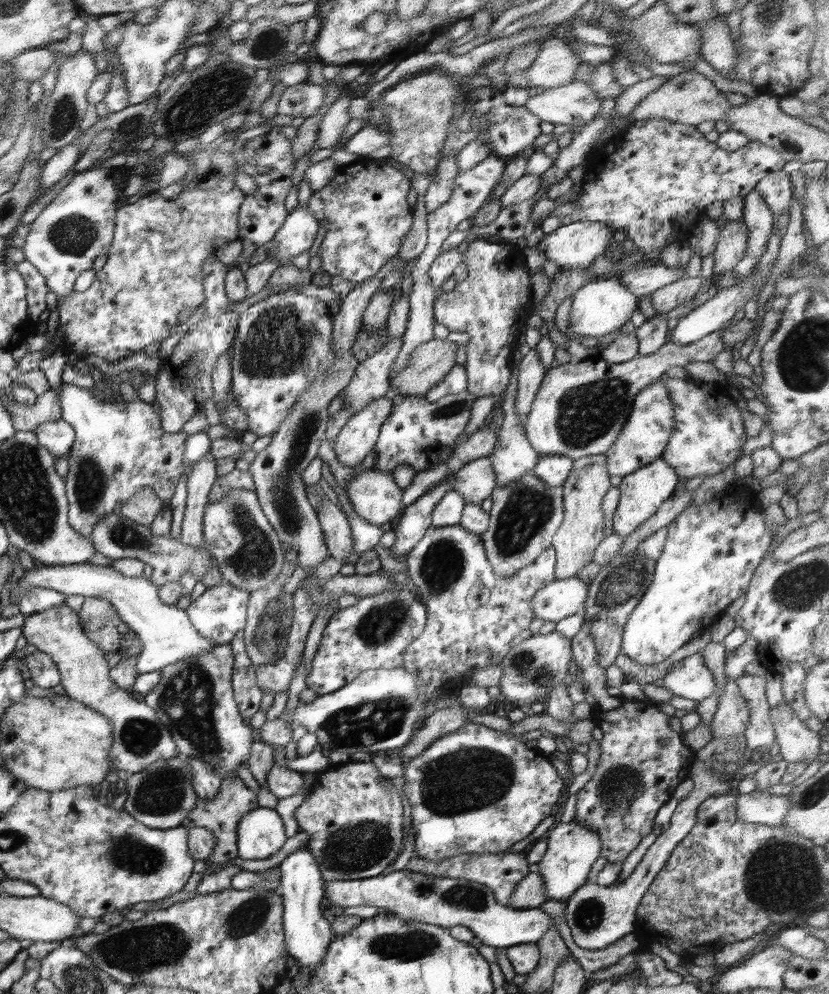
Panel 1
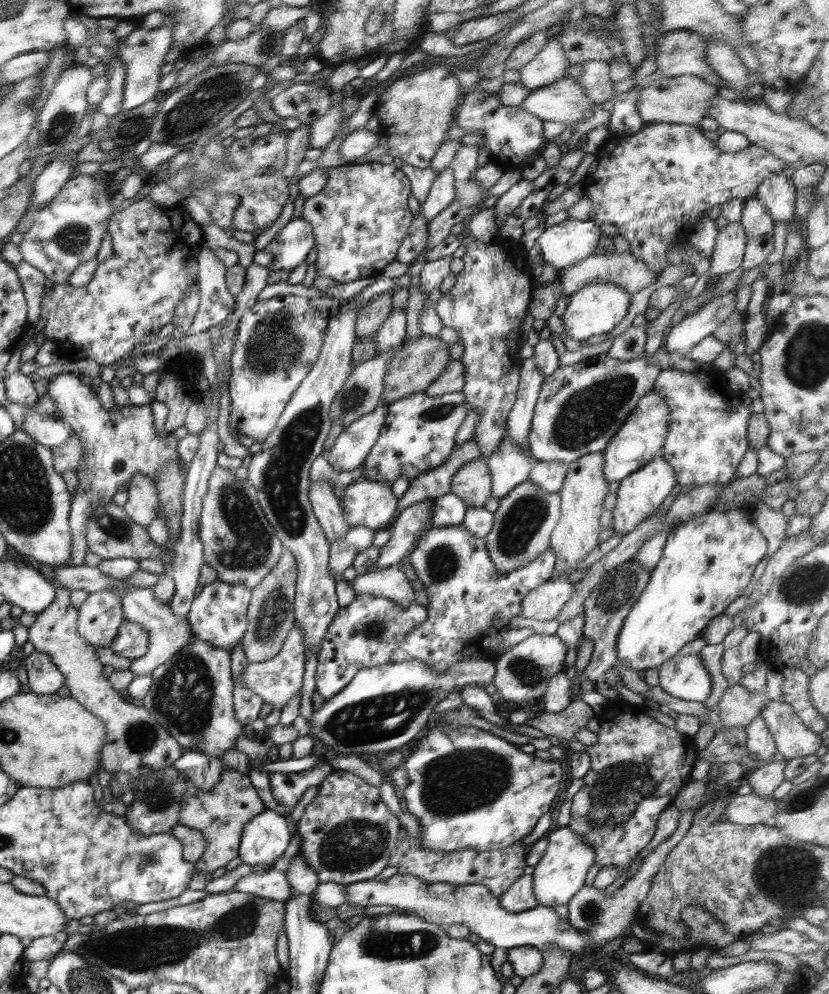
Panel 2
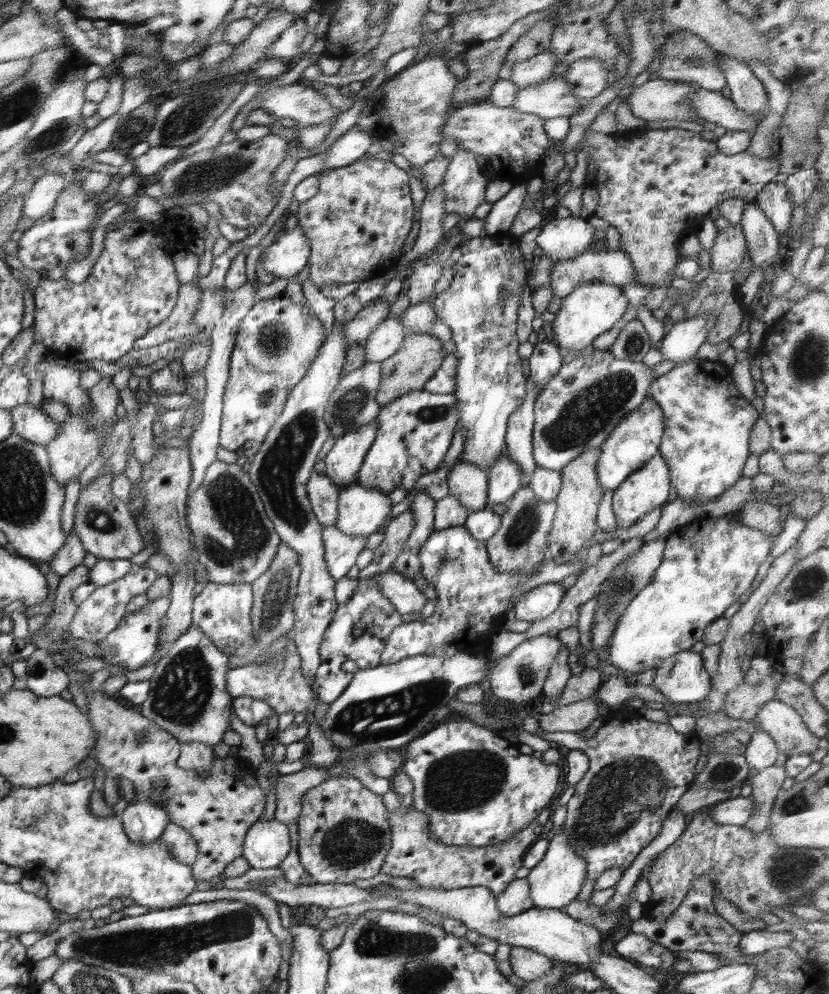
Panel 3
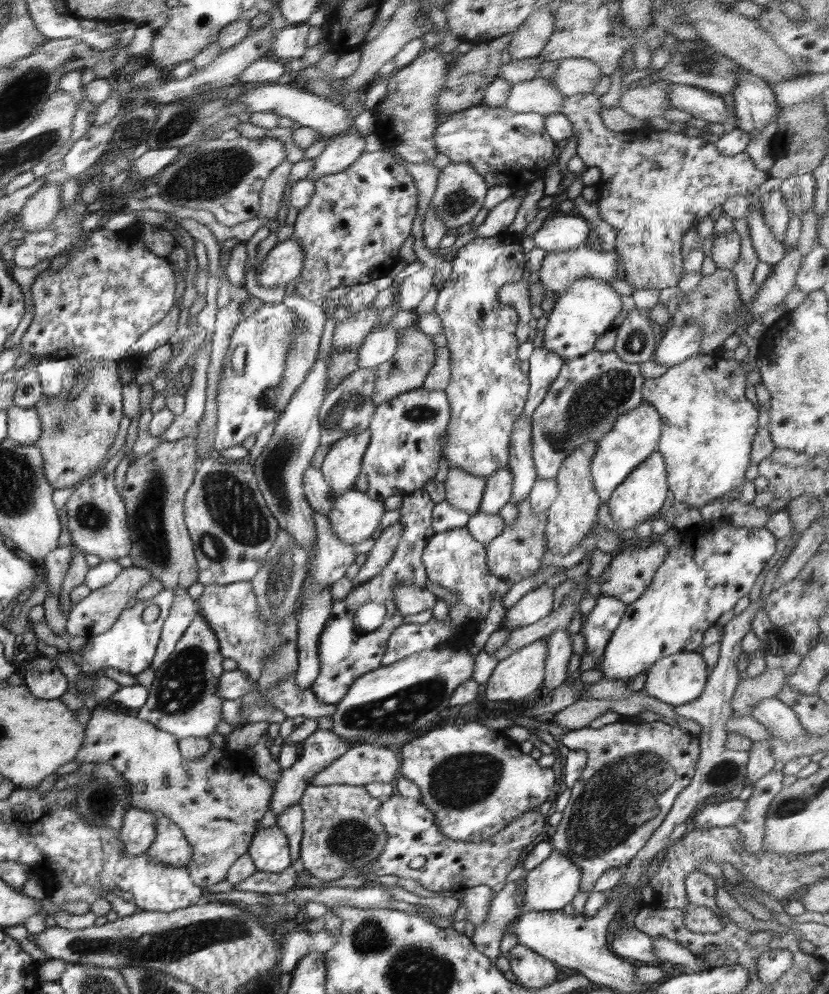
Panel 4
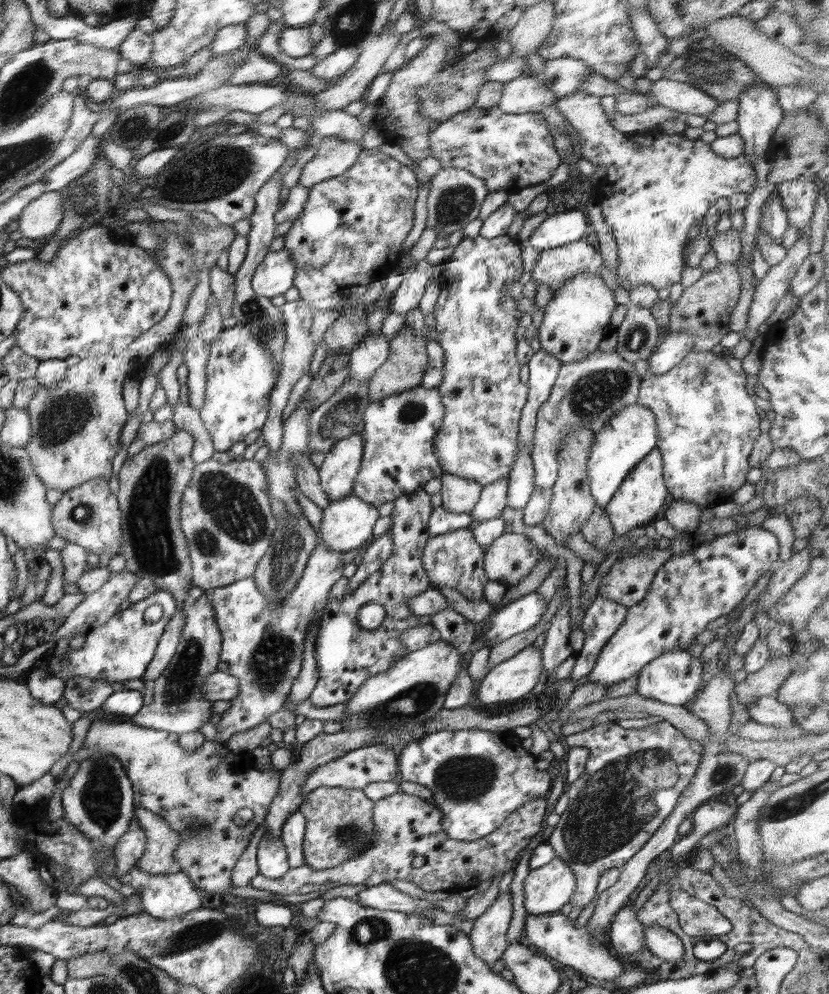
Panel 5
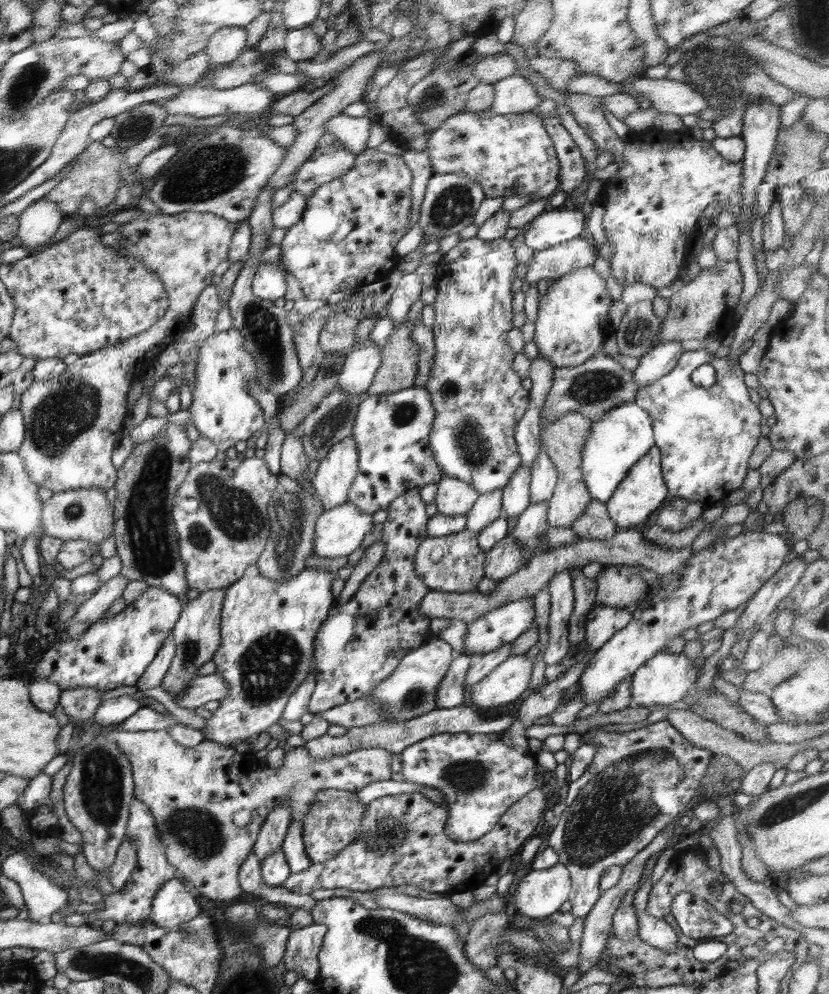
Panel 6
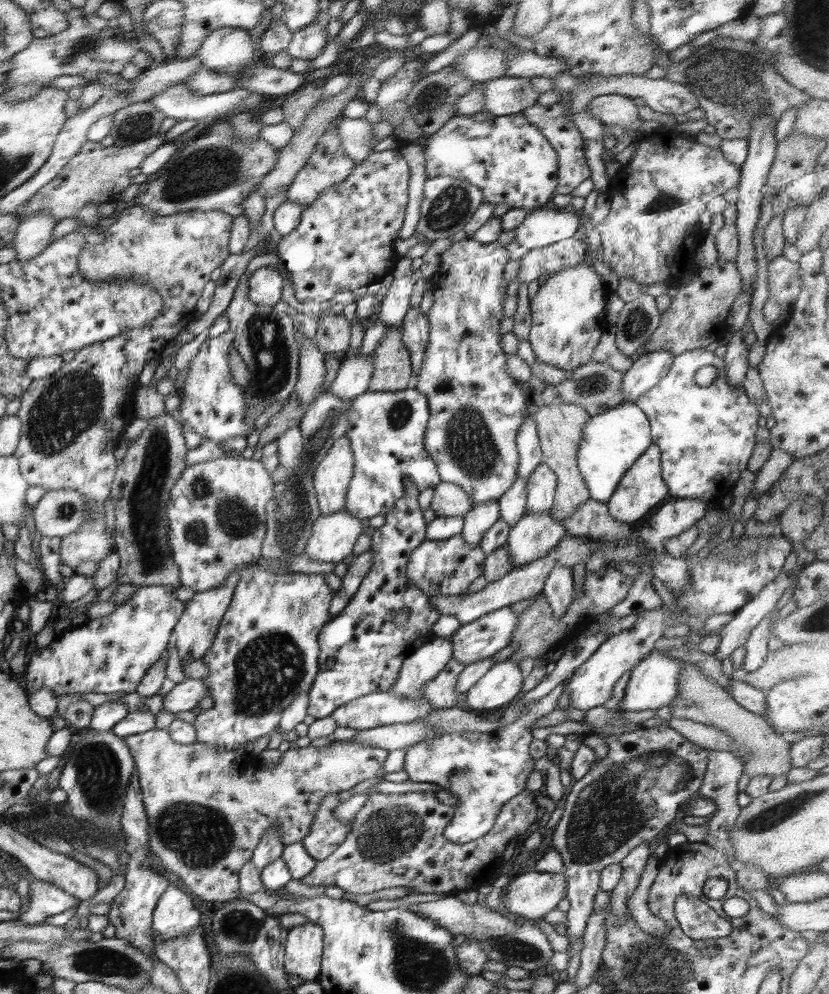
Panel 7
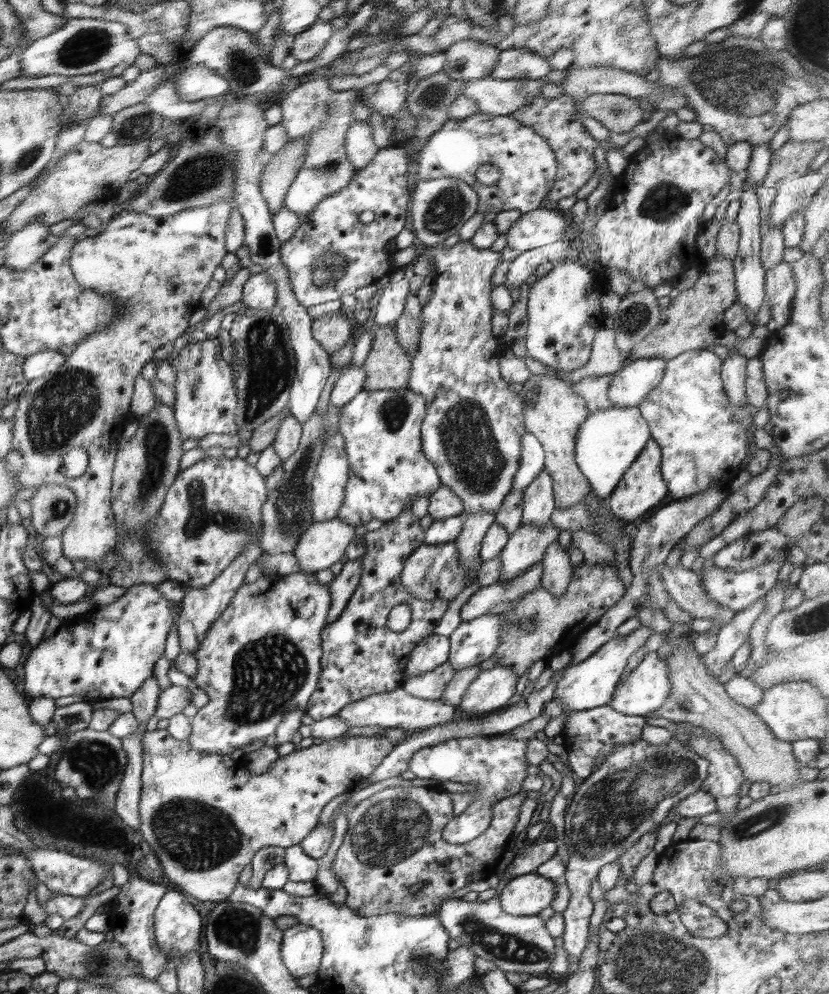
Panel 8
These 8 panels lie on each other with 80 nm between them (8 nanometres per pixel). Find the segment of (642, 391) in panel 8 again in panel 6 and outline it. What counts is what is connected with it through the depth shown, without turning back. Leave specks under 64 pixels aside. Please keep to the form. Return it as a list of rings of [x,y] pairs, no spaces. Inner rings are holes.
[[[678,341],[658,342],[641,357],[639,367],[633,372],[639,388],[668,374],[676,366],[684,351]]]

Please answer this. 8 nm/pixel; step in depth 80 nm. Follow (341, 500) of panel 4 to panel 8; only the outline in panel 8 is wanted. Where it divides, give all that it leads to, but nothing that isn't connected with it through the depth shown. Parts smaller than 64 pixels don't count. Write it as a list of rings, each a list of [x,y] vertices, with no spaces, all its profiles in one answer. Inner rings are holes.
[[[334,518],[328,522],[313,522],[300,537],[292,553],[298,559],[300,573],[315,574],[329,569],[346,554],[348,545],[354,540],[354,526]]]

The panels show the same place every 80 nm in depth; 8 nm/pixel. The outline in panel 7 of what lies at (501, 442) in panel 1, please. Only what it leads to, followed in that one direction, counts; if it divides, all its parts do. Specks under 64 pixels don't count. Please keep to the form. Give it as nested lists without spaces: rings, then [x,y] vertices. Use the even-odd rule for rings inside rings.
[[[482,502],[476,504],[463,517],[462,538],[470,546],[479,546],[484,534],[500,519],[498,502]]]

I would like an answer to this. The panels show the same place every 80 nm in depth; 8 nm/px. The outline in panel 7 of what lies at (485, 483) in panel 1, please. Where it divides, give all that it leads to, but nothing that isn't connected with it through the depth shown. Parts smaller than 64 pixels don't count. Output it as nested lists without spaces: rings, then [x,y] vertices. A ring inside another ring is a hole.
[[[441,481],[434,488],[434,498],[430,506],[437,517],[448,518],[452,516],[464,517],[473,506],[468,498],[468,492],[462,488]]]

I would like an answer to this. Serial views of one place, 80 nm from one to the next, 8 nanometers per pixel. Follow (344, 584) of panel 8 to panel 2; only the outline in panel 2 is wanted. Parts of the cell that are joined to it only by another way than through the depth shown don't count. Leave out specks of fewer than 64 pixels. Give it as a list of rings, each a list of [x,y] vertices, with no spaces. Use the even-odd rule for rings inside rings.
[[[428,499],[428,502],[418,502],[399,511],[394,522],[388,526],[392,536],[388,544],[380,547],[380,556],[374,568],[397,566],[413,550],[412,545],[422,535],[428,521],[428,512],[433,509],[434,502],[434,499]]]

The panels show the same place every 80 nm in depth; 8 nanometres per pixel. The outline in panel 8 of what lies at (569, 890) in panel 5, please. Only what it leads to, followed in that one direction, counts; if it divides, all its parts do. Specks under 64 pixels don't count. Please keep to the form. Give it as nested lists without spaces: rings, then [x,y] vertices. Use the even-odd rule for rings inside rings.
[[[535,873],[514,877],[498,889],[499,901],[505,913],[514,916],[539,915],[554,902],[557,884]]]

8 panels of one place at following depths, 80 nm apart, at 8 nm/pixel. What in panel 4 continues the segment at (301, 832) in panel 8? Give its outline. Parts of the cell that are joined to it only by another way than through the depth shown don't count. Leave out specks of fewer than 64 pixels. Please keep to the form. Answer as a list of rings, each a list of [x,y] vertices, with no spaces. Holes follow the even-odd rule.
[[[102,703],[98,704],[91,711],[84,730],[84,743],[75,761],[111,764],[128,783],[132,807],[165,816],[183,830],[193,850],[192,860],[185,867],[199,887],[212,886],[226,879],[228,869],[240,856],[247,853],[253,834],[260,828],[259,822],[266,814],[273,795],[273,782],[269,783],[258,776],[253,769],[238,767],[233,753],[227,749],[211,746],[202,758],[184,760],[176,736],[163,732],[138,715],[132,716],[121,708],[108,708]],[[358,743],[350,747],[340,758],[333,760],[322,772],[316,773],[310,784],[314,786],[331,784],[364,786],[369,782],[393,783],[399,774],[400,761],[397,748]]]

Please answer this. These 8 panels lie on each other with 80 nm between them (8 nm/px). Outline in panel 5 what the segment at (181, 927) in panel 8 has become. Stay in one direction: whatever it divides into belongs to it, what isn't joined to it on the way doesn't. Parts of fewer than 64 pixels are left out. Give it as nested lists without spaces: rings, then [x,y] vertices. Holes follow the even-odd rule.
[[[136,864],[125,875],[122,875],[119,881],[122,884],[132,886],[134,890],[139,890],[141,892],[140,902],[143,906],[143,911],[162,920],[179,919],[187,912],[192,912],[202,907],[202,897],[204,894],[196,888],[190,877],[181,870],[177,873],[156,873],[153,875],[143,871]]]

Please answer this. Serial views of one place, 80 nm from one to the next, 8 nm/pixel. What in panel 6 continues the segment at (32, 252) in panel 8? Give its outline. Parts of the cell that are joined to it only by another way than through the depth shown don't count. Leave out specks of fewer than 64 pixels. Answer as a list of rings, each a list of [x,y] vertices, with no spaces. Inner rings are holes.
[[[46,199],[37,200],[18,217],[17,236],[29,254],[35,246],[48,244],[52,236],[58,232],[60,224],[65,221],[65,216],[60,212],[58,205]]]

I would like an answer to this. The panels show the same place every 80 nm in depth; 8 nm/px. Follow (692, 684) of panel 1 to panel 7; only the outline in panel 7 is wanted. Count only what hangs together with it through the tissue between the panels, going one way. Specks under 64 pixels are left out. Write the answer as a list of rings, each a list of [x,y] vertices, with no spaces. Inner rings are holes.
[[[652,651],[641,660],[631,671],[630,680],[626,687],[624,701],[620,710],[653,710],[668,706],[679,694],[679,674],[683,668],[679,659],[664,656],[663,651]]]

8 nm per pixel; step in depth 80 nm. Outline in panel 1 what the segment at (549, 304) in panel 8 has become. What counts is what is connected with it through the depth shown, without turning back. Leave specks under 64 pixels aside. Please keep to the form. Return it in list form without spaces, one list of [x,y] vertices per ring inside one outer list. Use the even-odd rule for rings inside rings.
[[[596,278],[572,297],[569,326],[580,336],[604,337],[631,320],[632,312],[637,309],[636,295],[615,278]]]

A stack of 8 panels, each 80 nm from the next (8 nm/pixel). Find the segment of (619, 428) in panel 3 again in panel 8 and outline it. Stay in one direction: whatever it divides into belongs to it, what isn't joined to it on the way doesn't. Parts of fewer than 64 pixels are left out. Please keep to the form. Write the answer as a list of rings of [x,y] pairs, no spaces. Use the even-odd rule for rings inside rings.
[[[613,406],[589,413],[576,435],[575,462],[598,499],[612,495],[650,439],[649,424],[638,407]]]

